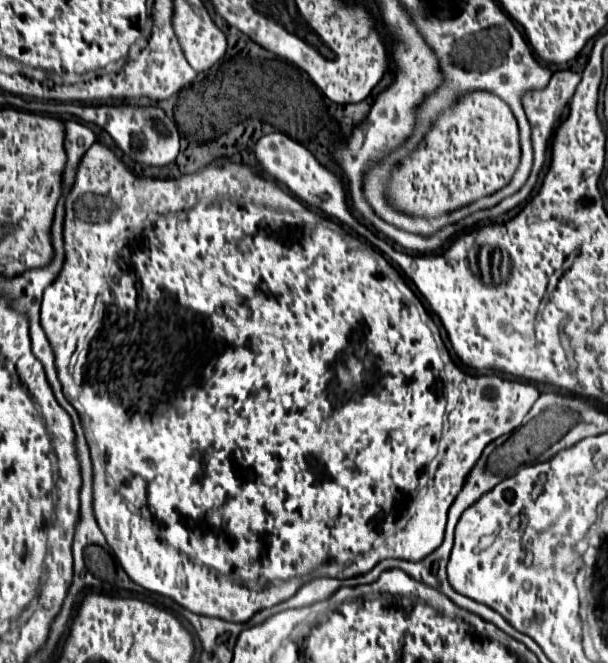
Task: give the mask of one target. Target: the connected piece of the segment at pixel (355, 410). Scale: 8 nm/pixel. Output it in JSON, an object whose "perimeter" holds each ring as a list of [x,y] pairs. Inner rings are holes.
{"perimeter":[[[95,142],[85,152],[85,156],[79,164],[79,170],[77,170],[73,190],[71,190],[71,194],[67,196],[67,202],[65,202],[65,210],[67,210],[65,230],[63,230],[63,236],[65,236],[65,264],[63,264],[63,270],[61,270],[59,278],[45,290],[45,306],[41,306],[41,328],[45,330],[47,340],[53,348],[55,368],[57,368],[59,382],[63,386],[63,394],[75,406],[75,410],[81,416],[83,432],[87,436],[89,452],[91,452],[91,460],[93,460],[93,514],[95,514],[95,520],[97,520],[103,536],[107,538],[109,548],[113,550],[117,562],[121,564],[121,568],[127,572],[127,576],[135,584],[143,586],[145,590],[169,596],[171,600],[175,600],[177,604],[181,604],[183,608],[187,608],[195,614],[213,616],[213,618],[221,618],[221,620],[227,620],[227,622],[247,622],[259,610],[271,608],[271,606],[291,598],[303,584],[299,578],[303,578],[307,574],[317,574],[319,570],[325,570],[325,576],[329,576],[329,578],[353,578],[353,576],[369,572],[375,564],[379,564],[385,558],[399,558],[399,560],[419,562],[425,556],[429,556],[433,550],[437,550],[439,544],[443,542],[449,506],[453,504],[457,492],[463,488],[463,480],[467,478],[469,470],[477,464],[477,460],[479,460],[479,456],[485,448],[485,442],[493,440],[493,438],[497,440],[499,436],[509,434],[515,428],[519,428],[527,412],[531,410],[531,406],[539,398],[539,388],[531,382],[525,382],[525,380],[505,380],[505,378],[499,378],[495,374],[473,375],[464,372],[450,357],[433,317],[431,318],[428,315],[420,299],[411,290],[407,282],[405,283],[404,277],[383,257],[382,253],[362,239],[354,237],[355,235],[349,231],[347,232],[337,222],[323,214],[321,215],[319,212],[317,213],[316,210],[313,213],[299,199],[297,200],[285,189],[281,189],[275,181],[255,174],[251,166],[243,163],[227,163],[224,166],[210,165],[205,166],[203,170],[195,172],[195,174],[185,174],[177,180],[157,180],[157,178],[147,178],[147,176],[143,178],[143,176],[133,174],[129,170],[129,166],[125,162],[121,162],[111,152],[109,146],[105,146],[101,142]],[[78,350],[85,352],[85,360],[81,364],[81,376],[83,376],[81,386],[77,386],[77,380],[71,373],[71,368],[77,360]]]}

